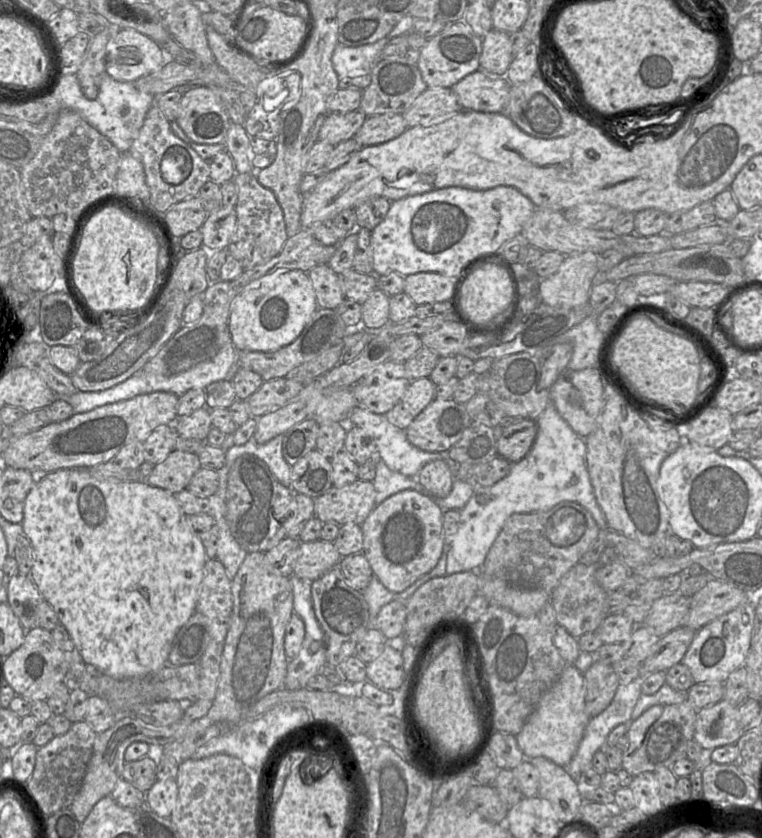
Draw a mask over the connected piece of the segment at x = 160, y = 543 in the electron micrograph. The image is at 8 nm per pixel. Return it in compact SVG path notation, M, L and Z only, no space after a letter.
M57 470L37 476L37 481L24 502L21 526L34 552L34 563L29 577L45 602L55 610L59 624L68 631L76 652L86 663L117 679L147 677L166 667L171 643L177 630L190 619L195 611L204 565L208 560L203 542L189 528L186 515L174 494L153 487L147 482L125 482L105 478L101 474L89 474L86 470Z

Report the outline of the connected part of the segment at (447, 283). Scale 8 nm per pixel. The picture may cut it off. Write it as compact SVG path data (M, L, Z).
M421 272L405 277L404 290L414 303L437 303L453 300L457 295L459 280L434 272Z

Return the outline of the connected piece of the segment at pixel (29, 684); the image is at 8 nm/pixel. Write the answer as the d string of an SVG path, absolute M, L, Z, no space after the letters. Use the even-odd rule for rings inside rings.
M39 627L26 631L24 643L2 658L2 664L3 680L29 701L47 700L56 686L68 679L69 655L56 645L50 631Z

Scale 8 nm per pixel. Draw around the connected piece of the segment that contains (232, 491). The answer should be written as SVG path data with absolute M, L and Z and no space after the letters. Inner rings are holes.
M244 454L234 461L226 488L226 518L233 537L246 552L267 553L288 536L294 526L294 493L255 455Z

